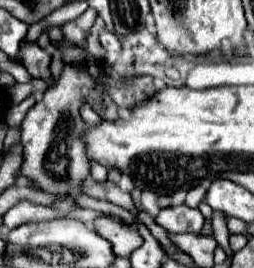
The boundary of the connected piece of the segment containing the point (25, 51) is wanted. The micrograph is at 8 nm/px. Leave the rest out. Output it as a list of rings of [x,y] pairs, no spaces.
[[[24,43],[22,45],[22,65],[28,69],[28,73],[32,77],[42,77],[42,79],[48,79],[50,77],[50,53],[48,51],[42,51],[36,43]]]

